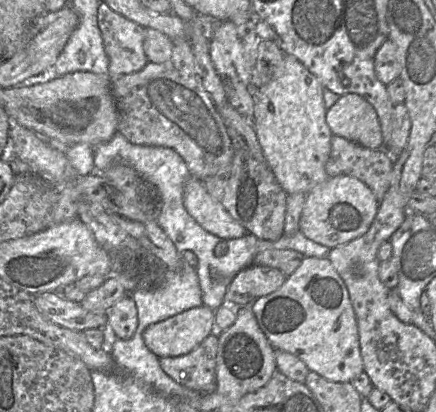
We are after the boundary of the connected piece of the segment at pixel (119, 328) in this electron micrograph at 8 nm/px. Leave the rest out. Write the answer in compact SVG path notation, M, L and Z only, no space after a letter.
M131 295L118 300L106 312L108 325L118 339L130 339L137 328L137 309Z

